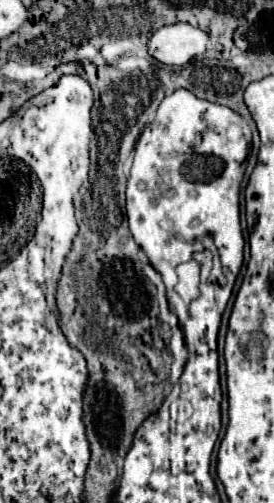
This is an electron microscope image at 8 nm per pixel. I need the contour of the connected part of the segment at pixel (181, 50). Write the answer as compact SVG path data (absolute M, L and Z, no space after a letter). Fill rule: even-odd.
M191 24L163 26L147 42L149 54L167 66L183 66L207 48L207 34Z

